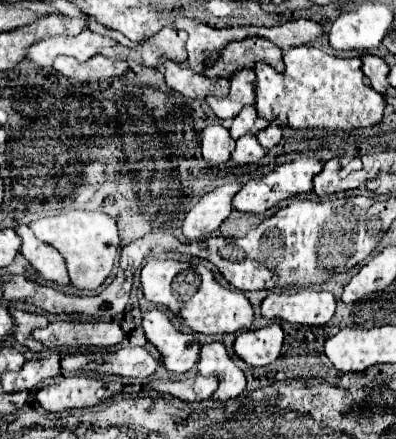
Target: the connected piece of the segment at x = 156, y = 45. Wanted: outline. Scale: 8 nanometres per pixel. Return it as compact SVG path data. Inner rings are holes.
M162 28L156 36L152 36L146 42L140 42L136 48L126 48L118 44L114 48L102 50L102 54L110 60L134 60L140 66L158 68L166 60L182 64L188 58L184 48L186 40L188 40L188 34L184 34L184 30Z

